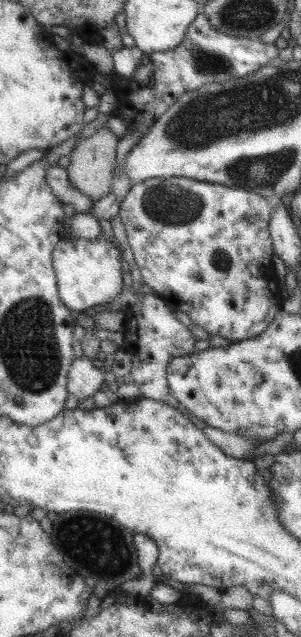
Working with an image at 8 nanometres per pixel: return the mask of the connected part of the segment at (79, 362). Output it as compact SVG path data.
M76 357L69 369L67 389L82 401L101 390L104 376L104 370L96 368L90 358Z

